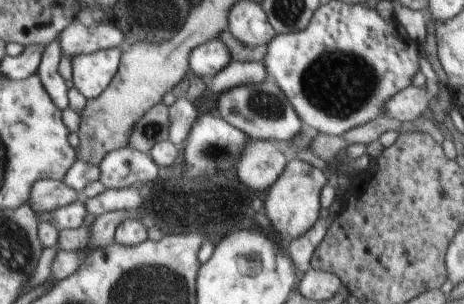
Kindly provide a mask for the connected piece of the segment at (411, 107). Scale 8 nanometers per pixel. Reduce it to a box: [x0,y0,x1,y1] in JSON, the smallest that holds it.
[385,85,430,123]

